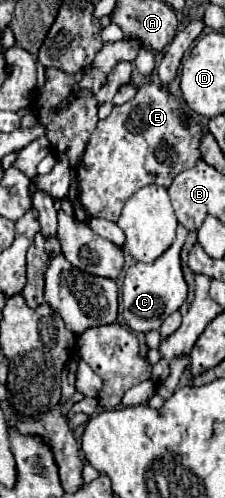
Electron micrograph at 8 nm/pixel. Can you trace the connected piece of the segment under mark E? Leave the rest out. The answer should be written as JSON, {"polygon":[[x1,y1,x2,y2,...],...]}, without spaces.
{"polygon":[[155,83,141,85,137,95,129,103,123,103,121,107,113,107,109,117,101,119,89,137,83,159,77,165,79,197,81,197,85,211,91,217,103,217,109,221,117,221,121,215,123,203,135,191,139,191,141,187,147,187,147,185,169,187,171,181,181,171,191,169,201,159,199,143,205,135,207,135,207,129,199,121,195,121,193,117,183,113,181,103,173,93,169,93,167,89,163,89]]}

